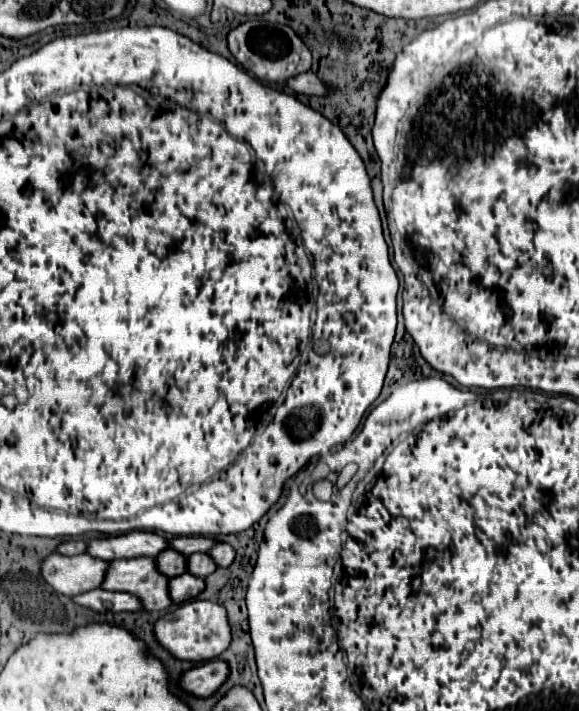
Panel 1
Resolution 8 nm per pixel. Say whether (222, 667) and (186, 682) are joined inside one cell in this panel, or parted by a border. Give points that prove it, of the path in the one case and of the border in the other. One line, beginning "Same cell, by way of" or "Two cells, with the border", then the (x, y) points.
Same cell, by way of (207, 669)

